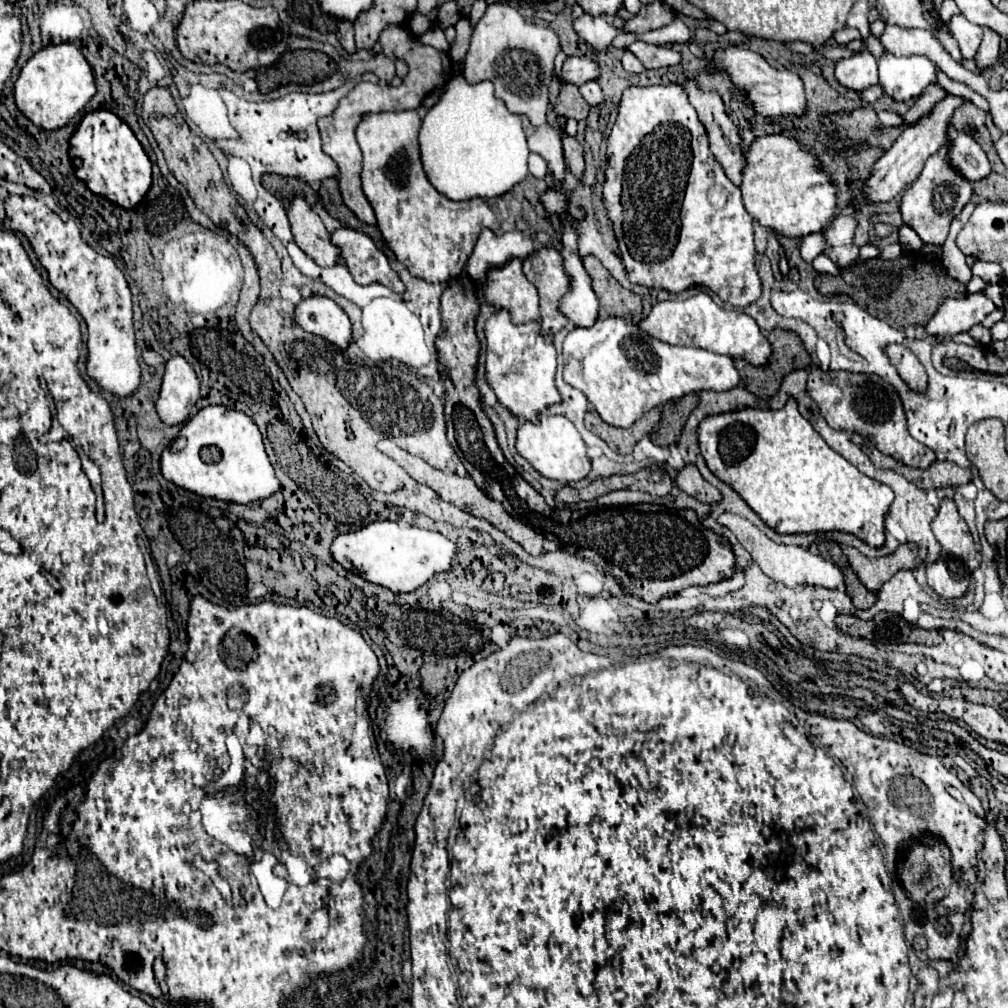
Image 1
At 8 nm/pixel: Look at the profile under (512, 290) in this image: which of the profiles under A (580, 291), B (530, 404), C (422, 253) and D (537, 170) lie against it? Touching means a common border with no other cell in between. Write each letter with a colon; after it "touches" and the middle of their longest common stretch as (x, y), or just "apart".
A: apart
B: touches (512, 321)
C: apart
D: apart

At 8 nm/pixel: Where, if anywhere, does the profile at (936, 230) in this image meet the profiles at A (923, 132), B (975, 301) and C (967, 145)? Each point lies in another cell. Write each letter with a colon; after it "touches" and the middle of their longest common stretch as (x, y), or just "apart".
A: touches (923, 166)
B: apart
C: touches (954, 165)

